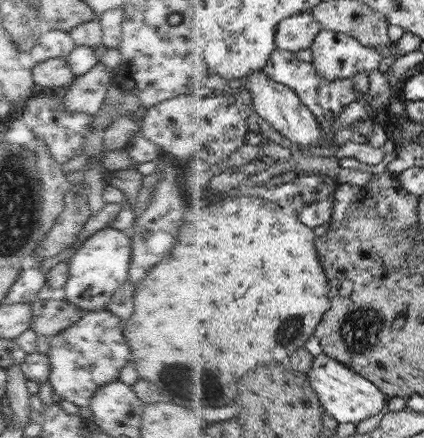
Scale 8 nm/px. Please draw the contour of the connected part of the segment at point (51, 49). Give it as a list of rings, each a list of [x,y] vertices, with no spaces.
[[[44,29],[31,48],[30,54],[36,63],[41,63],[49,58],[67,57],[75,45],[69,31]]]

